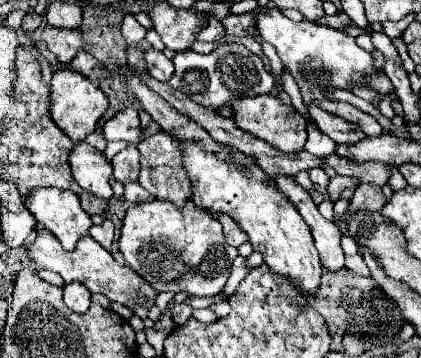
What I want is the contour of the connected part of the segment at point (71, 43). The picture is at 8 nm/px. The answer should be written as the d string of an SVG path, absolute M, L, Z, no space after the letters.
M44 27L42 39L46 41L48 49L56 55L60 65L68 65L82 49L82 35L76 29L64 29L64 27Z

